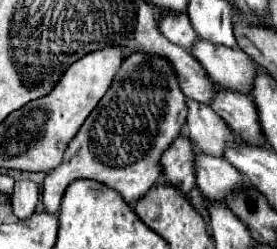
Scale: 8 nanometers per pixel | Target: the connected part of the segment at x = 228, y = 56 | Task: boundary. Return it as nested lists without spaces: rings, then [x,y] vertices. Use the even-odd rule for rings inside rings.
[[[197,40],[191,54],[203,64],[211,80],[221,88],[245,94],[253,90],[257,66],[243,50]]]

